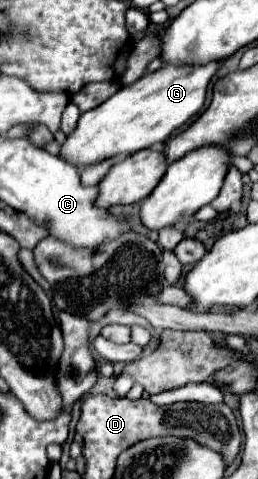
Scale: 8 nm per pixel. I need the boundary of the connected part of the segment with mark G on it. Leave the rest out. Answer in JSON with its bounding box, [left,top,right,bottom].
[59,63,219,167]

